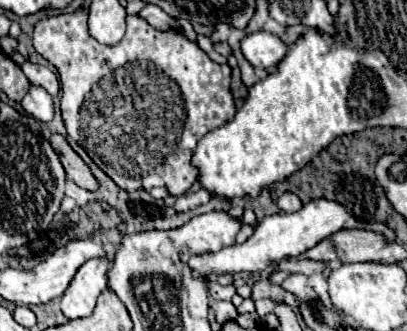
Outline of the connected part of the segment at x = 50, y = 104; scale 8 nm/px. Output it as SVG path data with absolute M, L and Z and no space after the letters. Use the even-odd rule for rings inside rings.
M30 87L30 91L22 99L22 107L26 113L30 113L34 119L42 123L52 121L54 117L54 99L42 87Z

